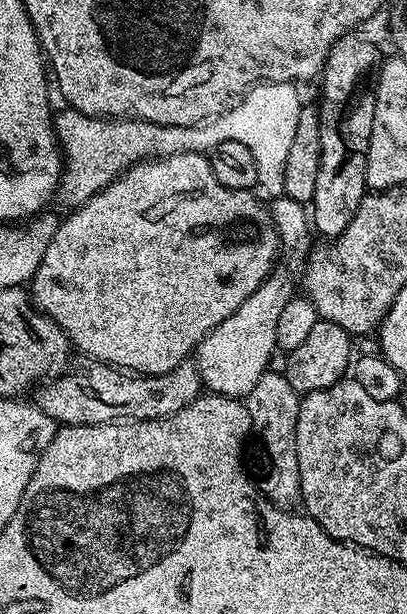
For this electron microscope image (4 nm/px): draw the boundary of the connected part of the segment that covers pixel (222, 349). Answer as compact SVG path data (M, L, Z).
M274 272L265 282L223 324L213 329L195 351L197 371L201 374L201 381L206 391L224 394L227 398L244 399L255 388L259 376L263 376L269 369L269 361L277 350L275 327L279 324L279 315L283 308L295 296L293 278L289 274Z

